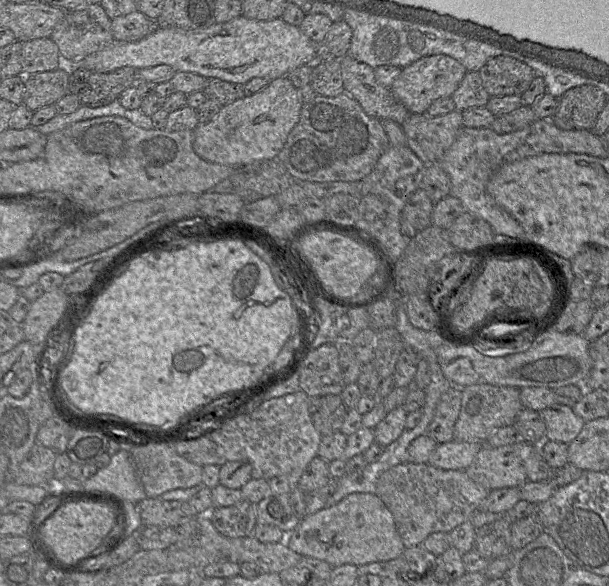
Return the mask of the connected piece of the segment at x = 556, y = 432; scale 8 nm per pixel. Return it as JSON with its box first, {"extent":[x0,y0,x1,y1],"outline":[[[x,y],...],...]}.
{"extent":[539,403,586,443],"outline":[[[555,403],[539,411],[546,425],[545,440],[571,443],[580,433],[586,421],[578,416],[573,407]]]}

